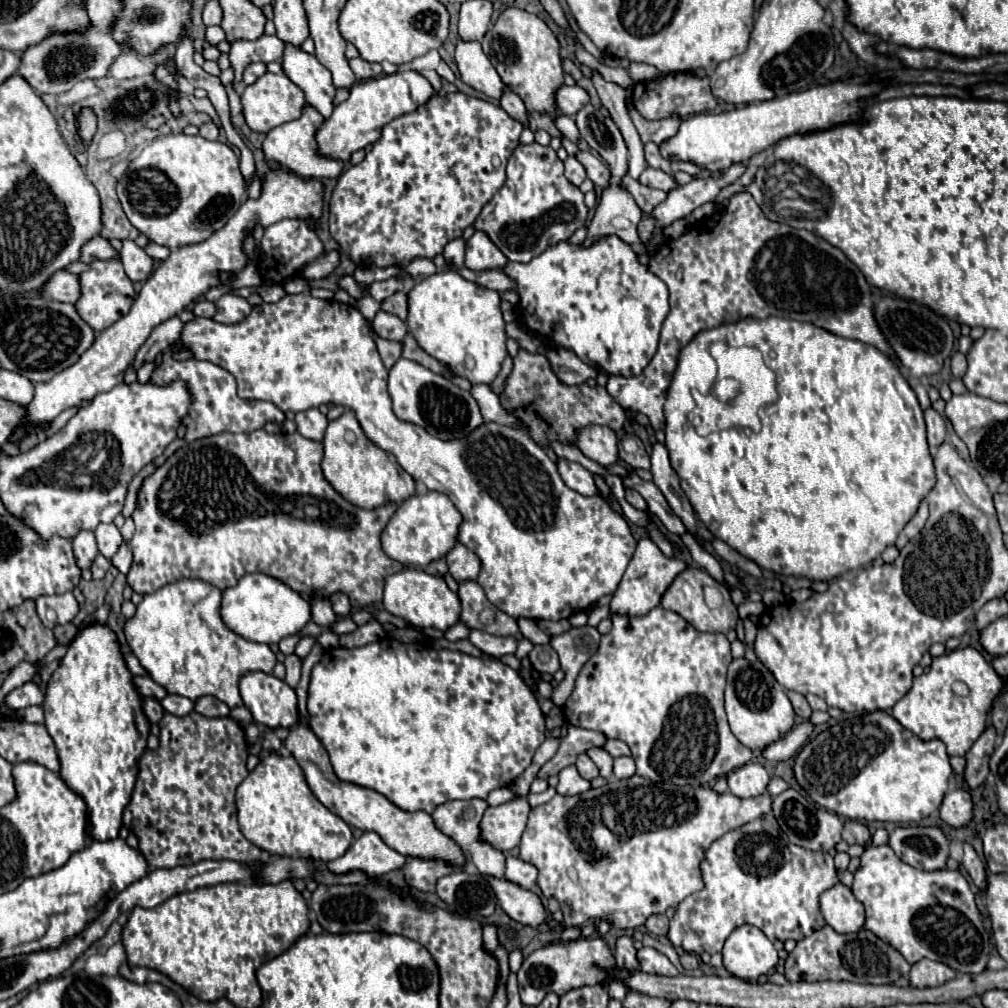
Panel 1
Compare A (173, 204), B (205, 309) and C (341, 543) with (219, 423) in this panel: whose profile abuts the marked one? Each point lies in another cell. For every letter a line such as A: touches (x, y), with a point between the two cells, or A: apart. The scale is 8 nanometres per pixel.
A: apart
B: apart
C: touches (223, 431)

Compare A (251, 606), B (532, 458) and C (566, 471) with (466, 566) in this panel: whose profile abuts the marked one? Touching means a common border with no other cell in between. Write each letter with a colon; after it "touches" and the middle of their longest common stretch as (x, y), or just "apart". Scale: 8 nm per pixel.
A: apart
B: touches (474, 553)
C: apart

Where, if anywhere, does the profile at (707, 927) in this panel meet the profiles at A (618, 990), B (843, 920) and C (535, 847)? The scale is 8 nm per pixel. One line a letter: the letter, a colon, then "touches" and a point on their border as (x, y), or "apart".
A: apart
B: touches (819, 901)
C: touches (709, 847)

